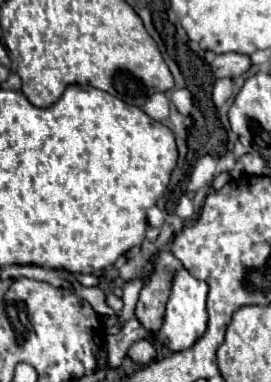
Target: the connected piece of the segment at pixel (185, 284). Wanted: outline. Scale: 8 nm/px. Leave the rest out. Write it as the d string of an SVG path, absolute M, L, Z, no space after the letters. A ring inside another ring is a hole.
M180 269L174 277L172 283L172 293L166 305L166 313L164 313L164 321L162 327L154 333L156 339L168 347L170 351L184 351L188 347L192 347L202 333L206 331L208 325L208 313L206 313L206 295L208 295L208 285L202 283L200 279L194 279L186 269Z

